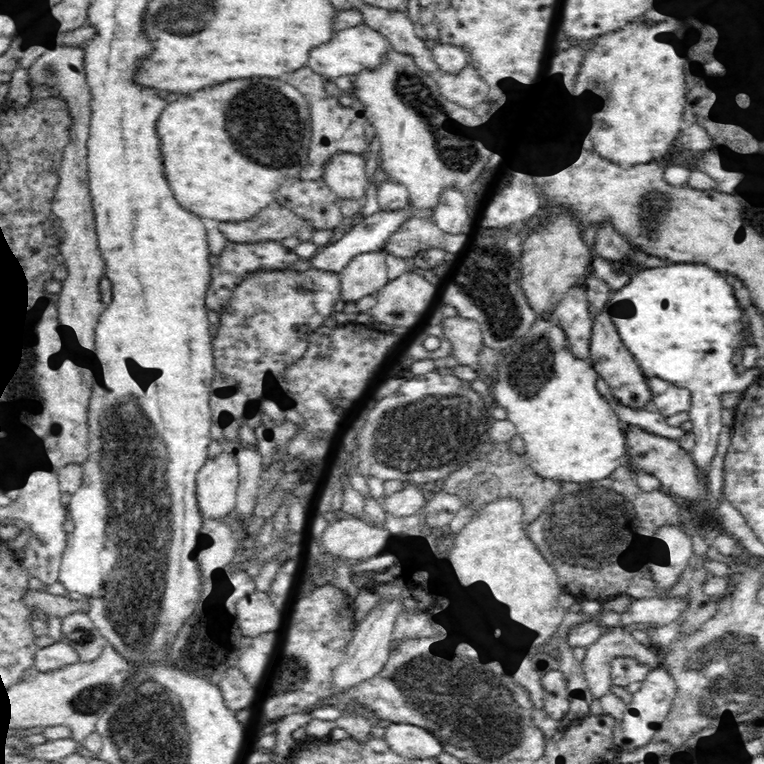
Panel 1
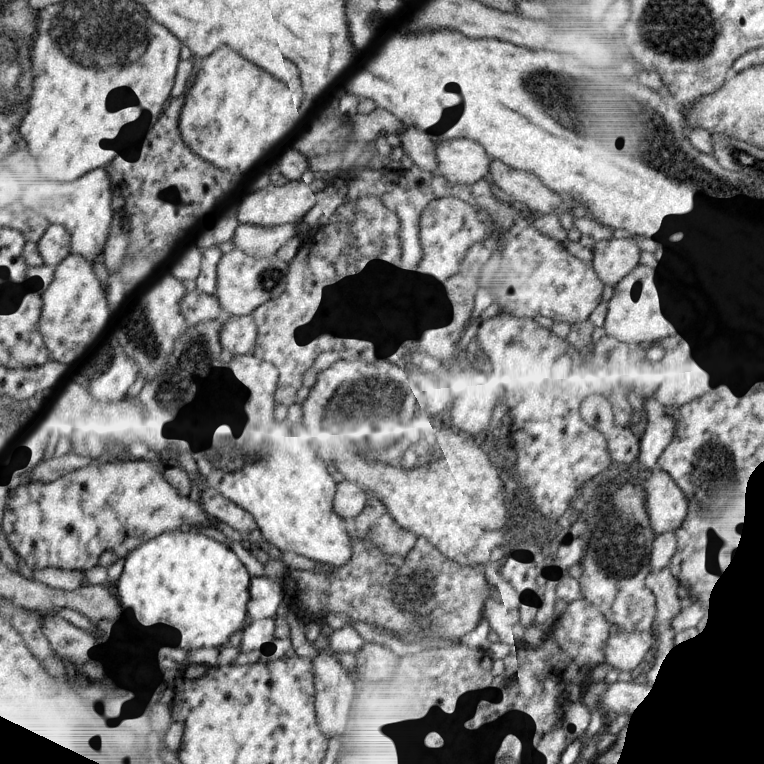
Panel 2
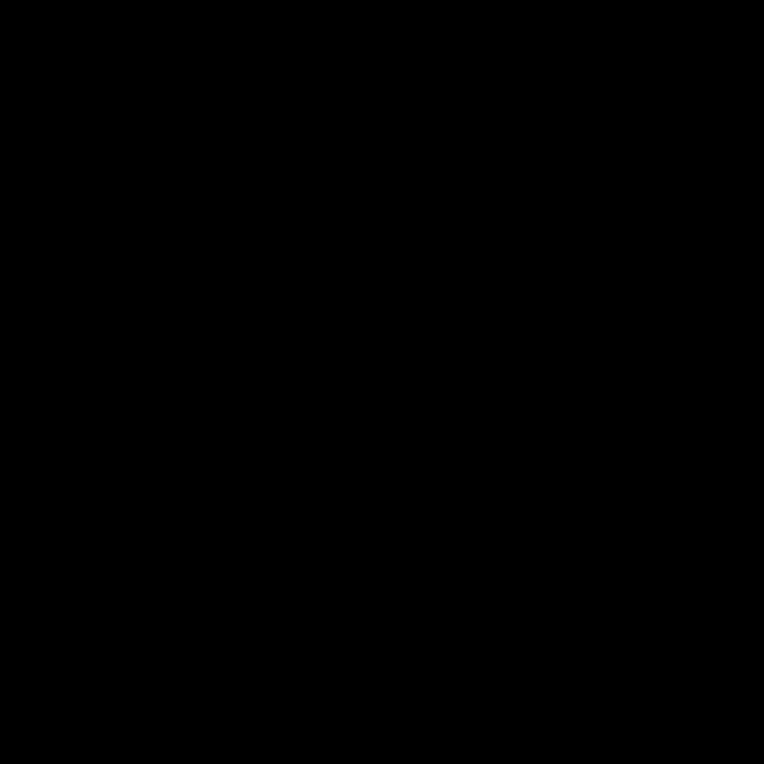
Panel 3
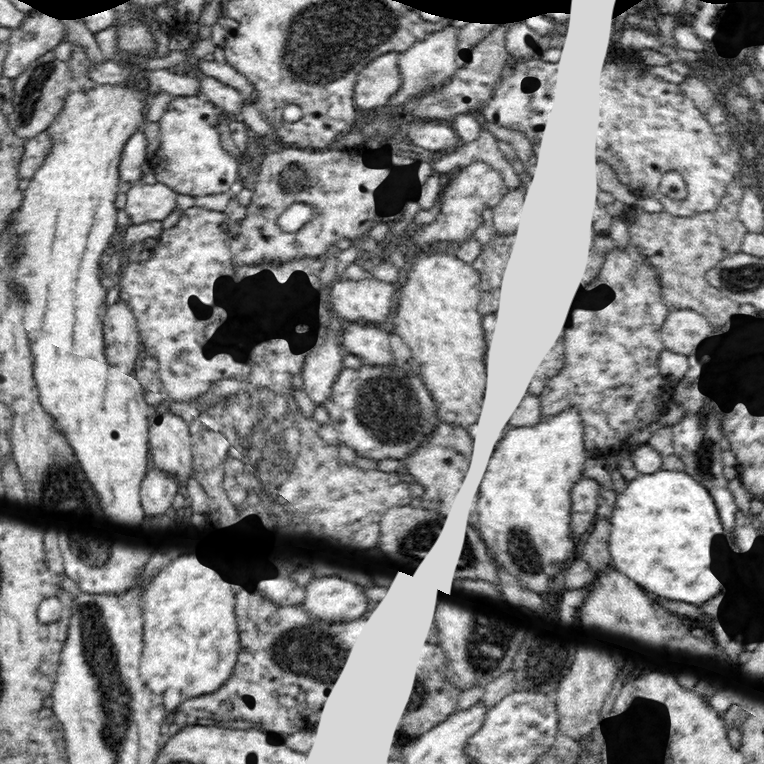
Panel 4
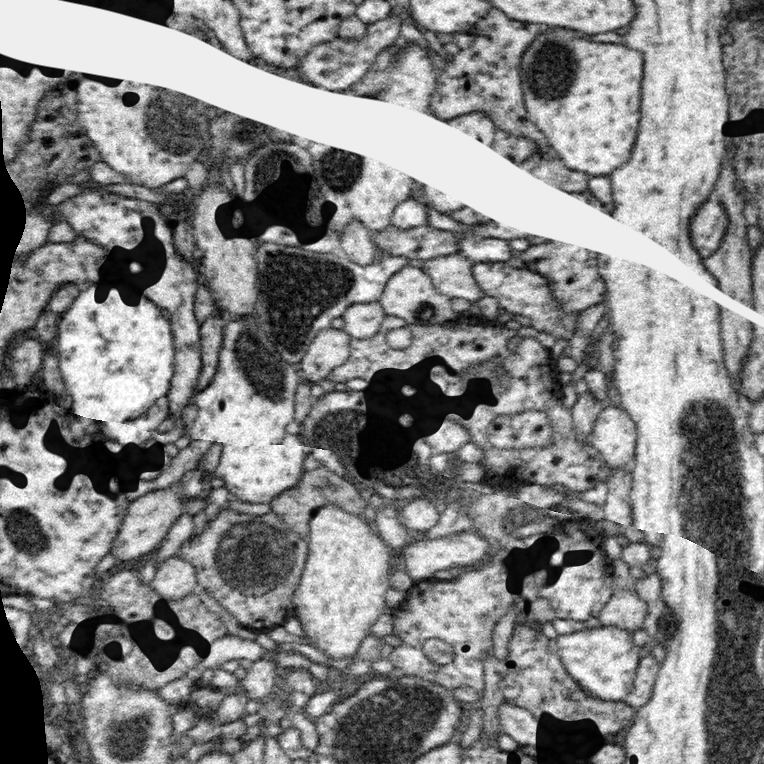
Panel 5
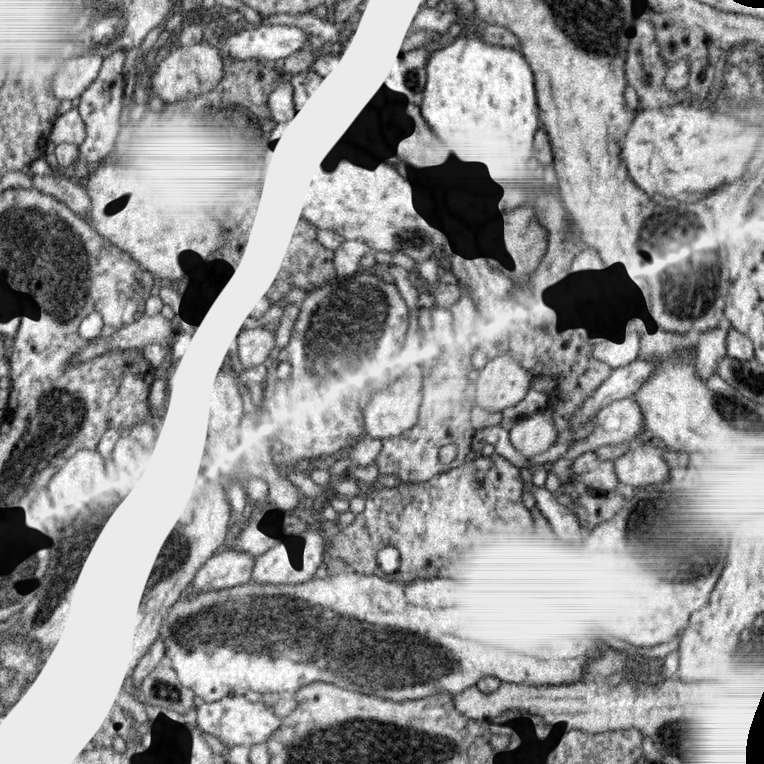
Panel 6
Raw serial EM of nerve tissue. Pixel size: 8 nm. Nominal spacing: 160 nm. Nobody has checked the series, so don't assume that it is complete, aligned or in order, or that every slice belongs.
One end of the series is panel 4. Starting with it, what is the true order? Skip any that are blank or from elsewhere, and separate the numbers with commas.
4, 2, 5, 1, 6

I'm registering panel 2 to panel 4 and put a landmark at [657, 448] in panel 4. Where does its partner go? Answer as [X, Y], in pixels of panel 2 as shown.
[265, 606]

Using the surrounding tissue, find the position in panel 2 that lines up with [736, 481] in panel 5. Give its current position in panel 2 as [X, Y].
[578, 86]

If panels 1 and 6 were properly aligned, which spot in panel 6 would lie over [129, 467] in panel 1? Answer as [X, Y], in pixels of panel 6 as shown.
[316, 649]

